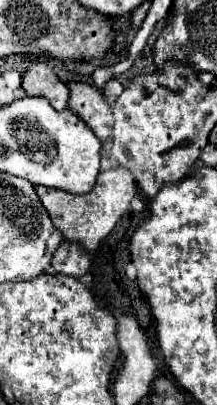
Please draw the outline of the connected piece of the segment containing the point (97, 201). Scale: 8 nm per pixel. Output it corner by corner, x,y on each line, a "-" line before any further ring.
123,166
101,172
95,188
85,196
73,196
69,192
47,188
47,186
37,186
35,190
37,190
37,196
41,198
45,210
49,212
53,224
63,232
63,236
73,242
81,242
89,252
97,250
101,240
111,234
111,230
119,222
119,218
129,210
133,196
137,194
133,174

